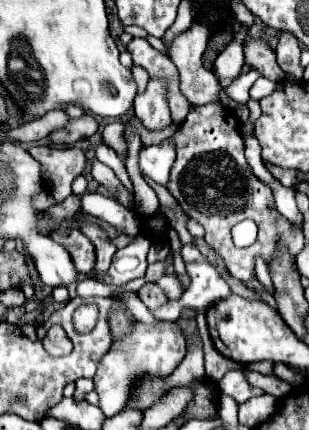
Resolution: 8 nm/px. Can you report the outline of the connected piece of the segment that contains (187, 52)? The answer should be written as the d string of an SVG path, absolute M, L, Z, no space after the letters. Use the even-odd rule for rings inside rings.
M192 23L192 27L184 33L180 33L174 43L168 47L168 55L170 59L174 61L174 65L178 67L180 71L180 91L186 95L186 99L192 103L192 105L206 105L206 103L212 103L212 101L220 101L220 105L228 105L228 109L236 109L238 103L234 99L230 99L224 89L220 87L216 75L212 71L206 71L202 67L202 53L206 49L206 43L208 43L208 37L210 37L210 29L208 25L200 25L200 23Z

